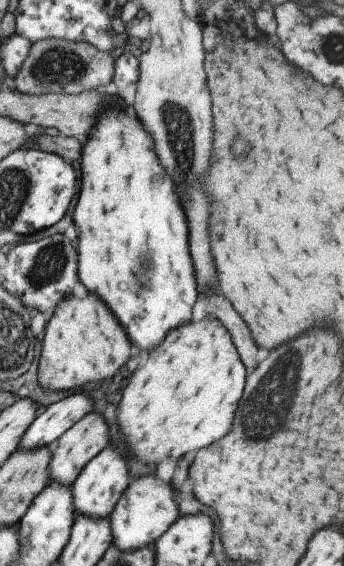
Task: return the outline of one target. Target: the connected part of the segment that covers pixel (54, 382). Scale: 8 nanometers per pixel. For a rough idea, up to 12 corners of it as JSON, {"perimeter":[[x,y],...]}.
{"perimeter":[[97,295],[64,296],[46,318],[37,382],[98,387],[130,355]]}

